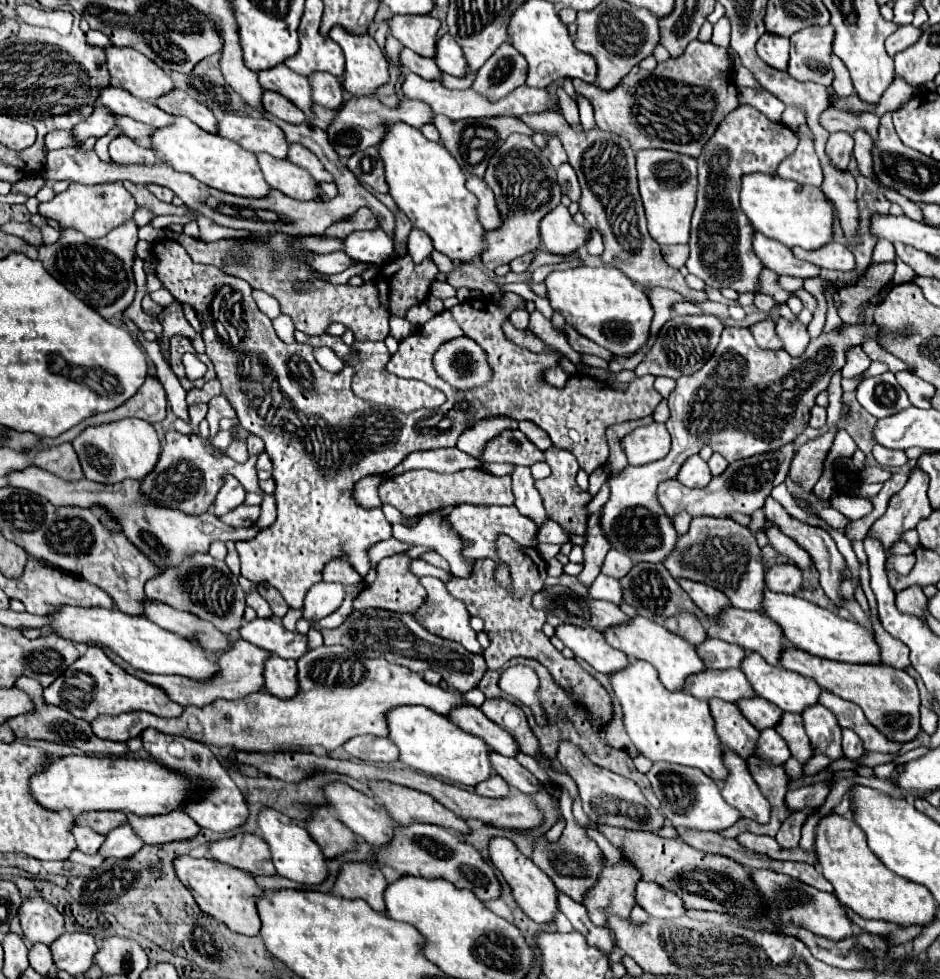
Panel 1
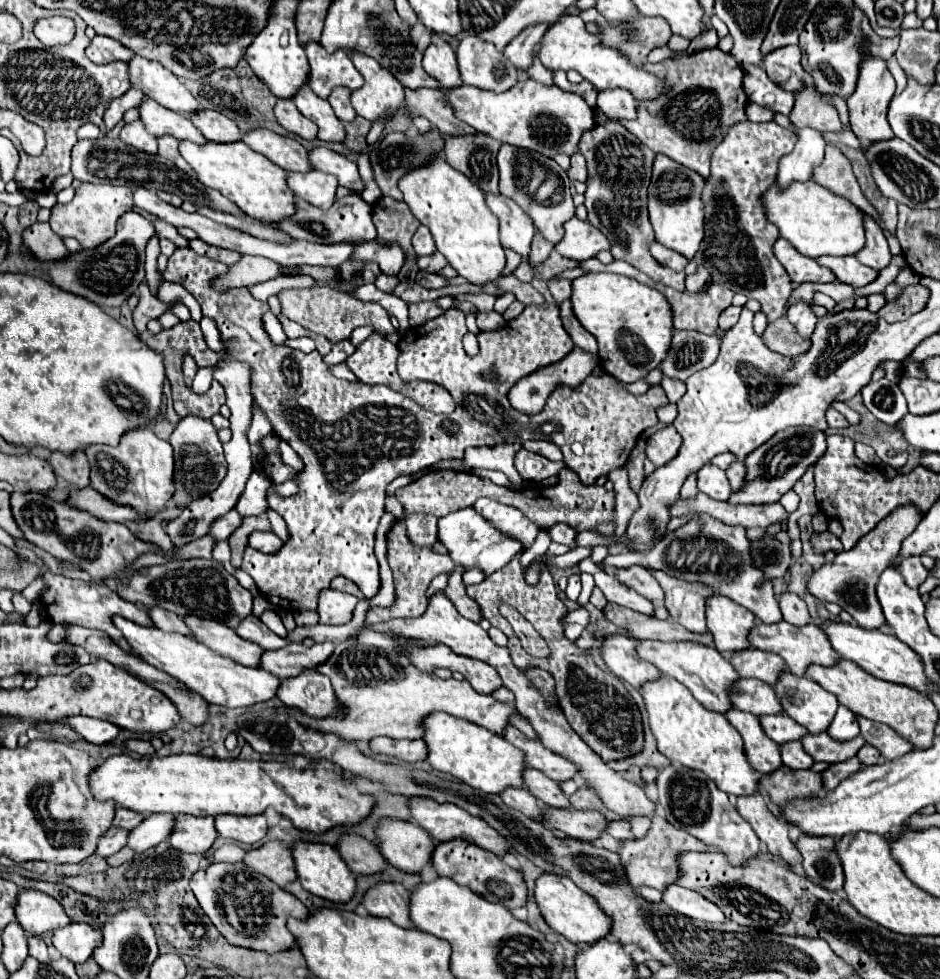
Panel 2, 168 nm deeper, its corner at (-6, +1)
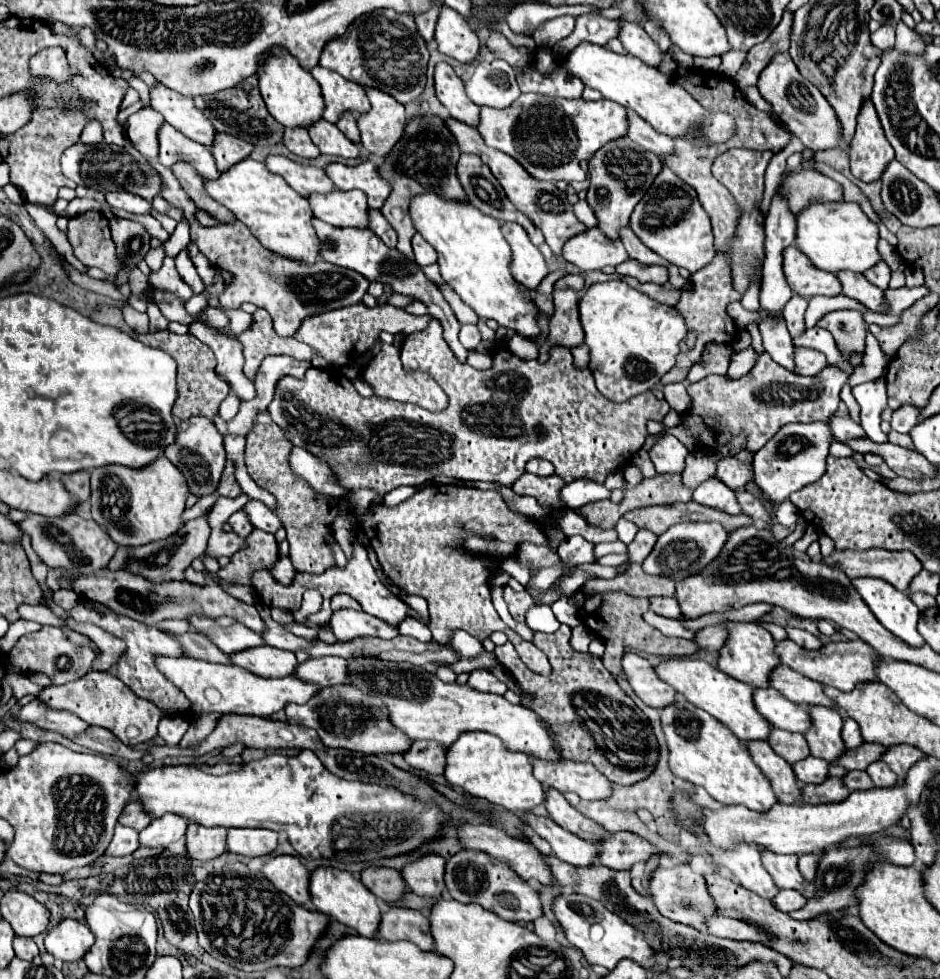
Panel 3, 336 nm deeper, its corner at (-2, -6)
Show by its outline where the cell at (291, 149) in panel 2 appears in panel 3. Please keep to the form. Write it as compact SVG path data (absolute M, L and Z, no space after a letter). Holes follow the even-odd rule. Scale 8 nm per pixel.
M268 155L264 163L272 173L282 175L286 183L302 197L308 197L310 193L328 193L334 189L334 183L326 177L326 173L314 165L296 163L284 155Z

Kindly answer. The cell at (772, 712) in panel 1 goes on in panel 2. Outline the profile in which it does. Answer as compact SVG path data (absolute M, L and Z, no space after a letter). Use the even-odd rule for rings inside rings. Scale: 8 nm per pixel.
M774 714L774 716L762 716L760 724L768 738L774 742L792 742L792 740L802 740L806 736L806 728L798 726L788 714Z

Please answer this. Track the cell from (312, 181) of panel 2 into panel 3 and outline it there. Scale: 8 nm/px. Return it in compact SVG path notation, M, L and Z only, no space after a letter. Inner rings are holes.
M362 191L312 193L308 203L316 219L336 227L368 227L368 205Z

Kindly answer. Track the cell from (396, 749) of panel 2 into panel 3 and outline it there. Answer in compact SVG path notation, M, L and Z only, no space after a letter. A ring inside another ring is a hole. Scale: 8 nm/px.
M414 741L412 747L406 753L402 753L402 757L414 769L426 771L430 775L442 775L444 753L446 747L438 745L436 741Z

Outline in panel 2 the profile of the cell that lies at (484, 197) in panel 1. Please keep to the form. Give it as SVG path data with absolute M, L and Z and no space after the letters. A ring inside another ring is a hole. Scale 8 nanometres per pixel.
M486 196L488 208L500 220L500 242L504 248L514 250L522 258L528 258L534 236L534 224L530 216L506 196Z

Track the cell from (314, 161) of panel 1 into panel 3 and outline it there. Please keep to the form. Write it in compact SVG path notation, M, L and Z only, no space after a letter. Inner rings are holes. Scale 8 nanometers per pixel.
M366 161L356 167L342 165L342 163L328 163L324 171L338 189L342 191L360 189L368 197L368 207L380 209L390 193L390 185L378 177L376 169L378 165L374 161Z

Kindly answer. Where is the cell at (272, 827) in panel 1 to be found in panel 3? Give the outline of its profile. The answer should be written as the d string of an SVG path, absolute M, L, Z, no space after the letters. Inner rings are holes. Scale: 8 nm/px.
M318 867L310 875L308 889L310 889L310 901L320 913L356 929L360 935L372 937L376 933L378 921L380 921L380 907L376 903L376 897L360 881L356 881L348 871L340 871L334 867Z

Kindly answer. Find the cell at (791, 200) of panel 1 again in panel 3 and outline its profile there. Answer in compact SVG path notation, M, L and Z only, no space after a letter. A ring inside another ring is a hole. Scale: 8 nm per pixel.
M812 203L796 215L796 247L812 261L814 267L822 271L838 273L842 269L850 269L864 273L870 269L870 265L876 265L882 259L876 245L878 227L856 203Z

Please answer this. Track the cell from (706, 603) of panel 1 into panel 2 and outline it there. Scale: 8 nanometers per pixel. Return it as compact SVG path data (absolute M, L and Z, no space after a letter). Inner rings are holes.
M720 594L708 598L706 622L718 652L742 652L752 648L748 634L756 626L756 618L750 610L738 606L734 600Z

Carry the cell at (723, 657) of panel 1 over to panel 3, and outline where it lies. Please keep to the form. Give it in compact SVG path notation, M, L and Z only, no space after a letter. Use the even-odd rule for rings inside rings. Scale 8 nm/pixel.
M776 665L772 673L768 675L770 687L774 687L778 693L782 693L786 699L800 703L800 705L826 705L834 707L836 705L824 695L822 685L802 677L800 673L792 671L788 665Z

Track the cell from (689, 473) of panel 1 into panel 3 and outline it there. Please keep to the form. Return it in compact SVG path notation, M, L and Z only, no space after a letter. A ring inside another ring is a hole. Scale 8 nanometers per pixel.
M706 479L704 483L700 483L700 487L694 489L694 497L696 503L706 505L706 507L714 507L714 509L722 509L726 513L740 513L740 505L734 497L734 491L730 487L726 487L722 481L718 479Z

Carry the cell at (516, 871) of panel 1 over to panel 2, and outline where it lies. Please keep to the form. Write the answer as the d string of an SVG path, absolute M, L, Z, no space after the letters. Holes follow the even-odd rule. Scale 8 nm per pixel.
M542 874L536 880L536 902L538 908L544 916L544 920L562 936L566 936L574 944L594 944L602 938L606 938L612 930L610 918L600 910L598 902L580 890L570 878L564 876L552 876L552 874Z

